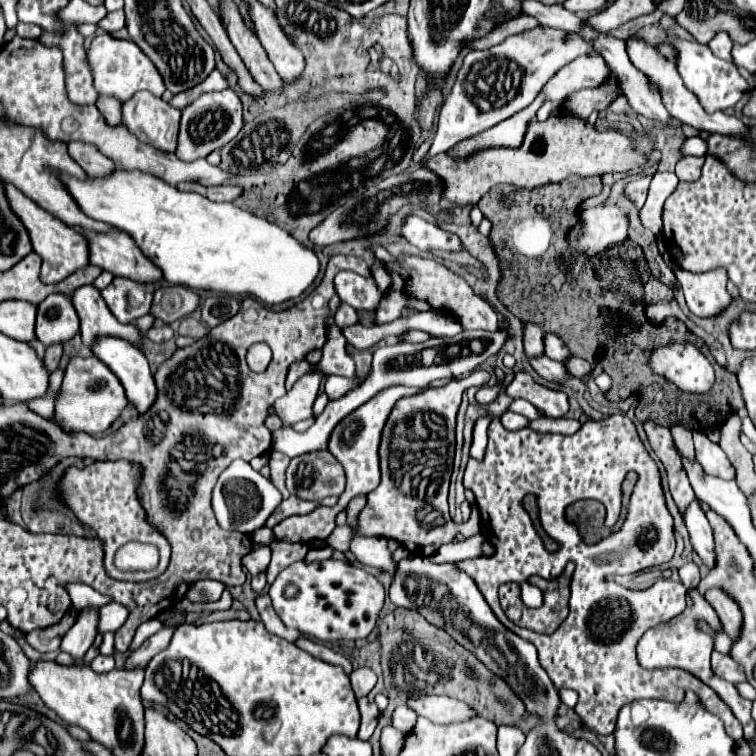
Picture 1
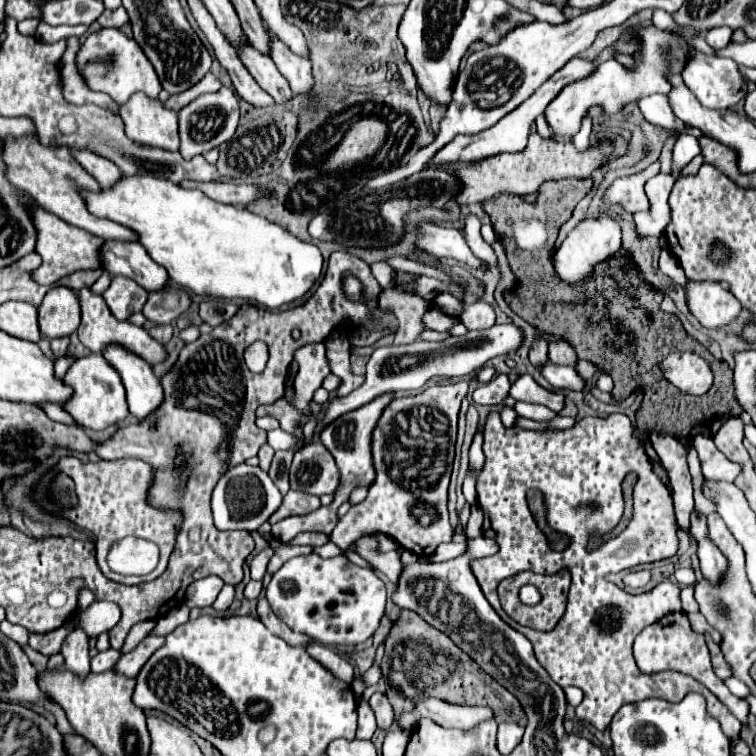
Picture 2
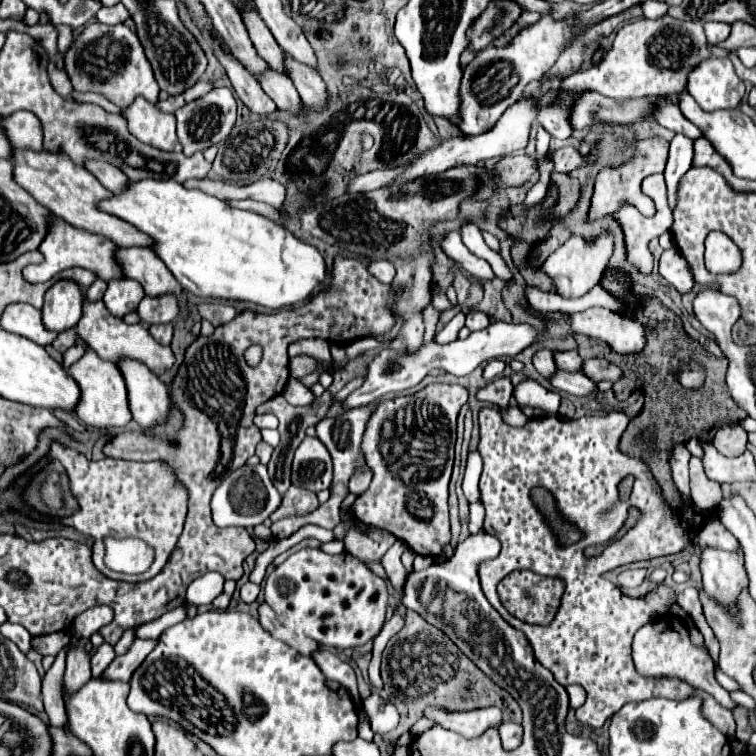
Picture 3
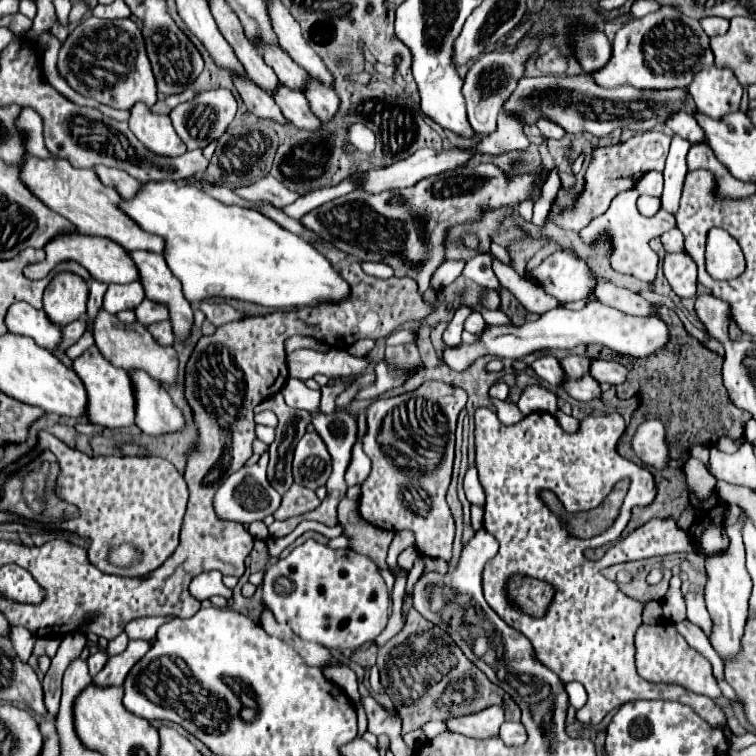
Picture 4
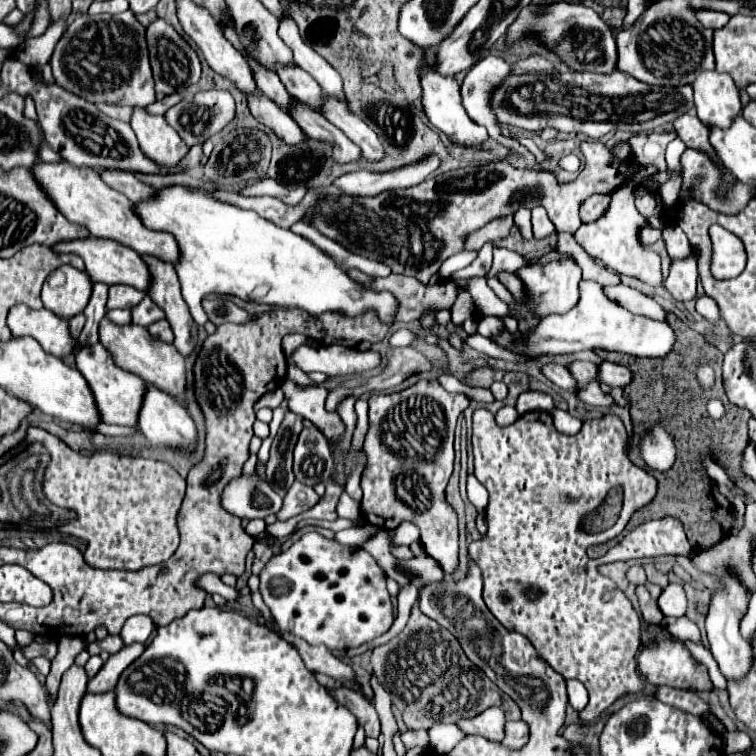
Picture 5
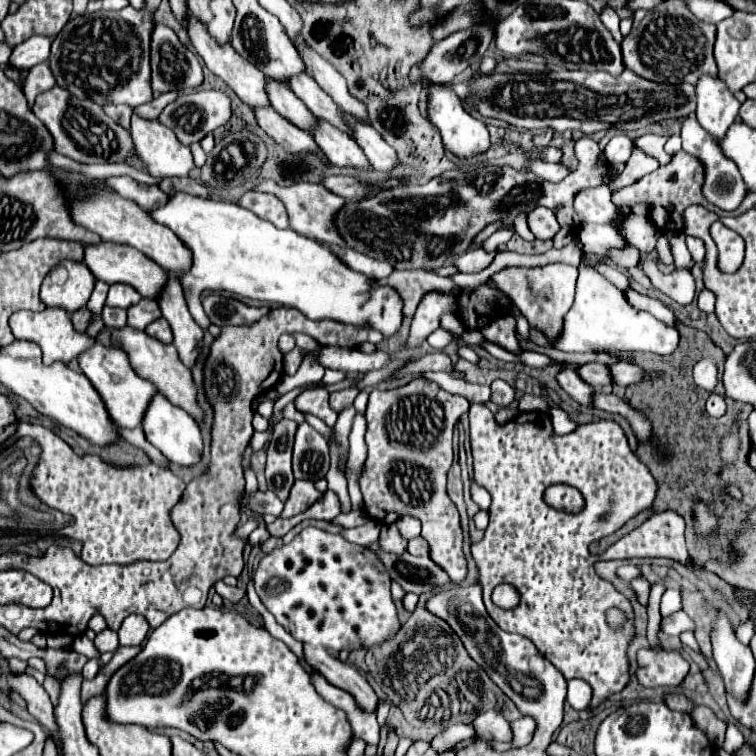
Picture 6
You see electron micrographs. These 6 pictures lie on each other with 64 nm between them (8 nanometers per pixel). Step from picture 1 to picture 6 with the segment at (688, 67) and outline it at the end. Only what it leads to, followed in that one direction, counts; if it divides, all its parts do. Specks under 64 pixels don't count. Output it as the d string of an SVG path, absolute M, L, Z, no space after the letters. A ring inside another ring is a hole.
M702 74L696 84L696 98L696 116L700 126L708 130L712 138L724 138L726 130L736 120L740 110L740 102L736 100L736 96L728 90L722 78Z

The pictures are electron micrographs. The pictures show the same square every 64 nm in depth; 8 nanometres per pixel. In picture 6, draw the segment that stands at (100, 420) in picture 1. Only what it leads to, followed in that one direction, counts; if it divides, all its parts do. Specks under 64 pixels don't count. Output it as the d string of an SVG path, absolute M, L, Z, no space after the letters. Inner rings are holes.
M98 342L94 346L90 346L86 352L82 352L82 356L78 356L78 364L80 364L80 370L84 372L84 376L92 382L92 386L100 394L100 398L106 406L106 412L110 414L114 424L124 426L124 428L136 428L142 422L152 396L156 394L154 384L134 374L132 366L128 362L128 356L122 350L106 348Z

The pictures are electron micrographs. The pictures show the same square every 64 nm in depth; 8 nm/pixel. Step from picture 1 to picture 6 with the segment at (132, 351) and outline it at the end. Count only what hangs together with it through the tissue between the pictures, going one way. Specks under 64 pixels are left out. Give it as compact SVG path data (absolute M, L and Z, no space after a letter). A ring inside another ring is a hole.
M160 392L156 394L154 400L150 400L150 406L146 410L146 416L142 420L142 428L146 434L146 440L156 446L170 462L178 462L180 466L192 466L202 458L202 436L198 422L186 414L186 410L170 404L166 396Z

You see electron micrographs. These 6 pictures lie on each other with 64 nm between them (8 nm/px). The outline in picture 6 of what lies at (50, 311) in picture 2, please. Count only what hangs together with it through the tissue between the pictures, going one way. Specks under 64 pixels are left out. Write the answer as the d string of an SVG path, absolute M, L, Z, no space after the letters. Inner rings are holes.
M64 260L62 266L68 270L66 284L54 286L50 278L46 278L42 284L40 298L48 308L62 308L68 314L72 314L72 310L86 306L96 280L86 264Z

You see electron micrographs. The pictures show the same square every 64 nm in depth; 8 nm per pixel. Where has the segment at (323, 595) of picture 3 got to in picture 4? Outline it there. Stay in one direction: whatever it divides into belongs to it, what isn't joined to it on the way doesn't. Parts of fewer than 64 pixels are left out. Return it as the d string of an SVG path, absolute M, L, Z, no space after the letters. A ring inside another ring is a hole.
M314 540L304 542L302 546L294 548L286 558L276 560L264 574L262 584L264 604L274 612L280 624L286 624L304 640L314 640L326 648L336 650L356 650L364 642L374 640L388 622L390 610L390 592L378 572L378 566L350 548L344 550L330 550L326 544L318 544Z

